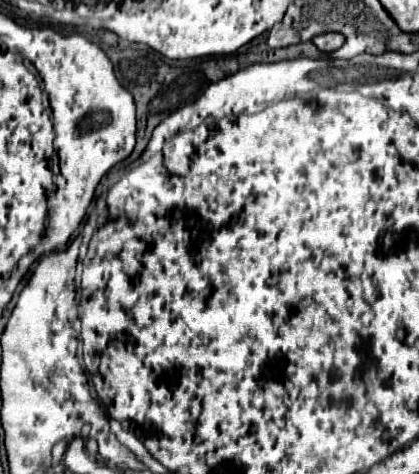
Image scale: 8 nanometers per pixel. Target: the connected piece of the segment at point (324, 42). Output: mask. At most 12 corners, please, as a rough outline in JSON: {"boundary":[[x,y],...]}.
{"boundary":[[322,33],[312,43],[322,53],[334,53],[344,45],[340,33]]}

